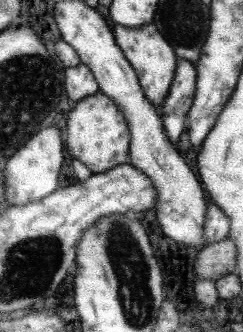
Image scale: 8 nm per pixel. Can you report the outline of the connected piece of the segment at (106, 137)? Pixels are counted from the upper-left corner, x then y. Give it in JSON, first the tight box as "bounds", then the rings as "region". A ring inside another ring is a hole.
{"bounds":[66,92,131,174],"region":[[[102,92],[73,105],[66,124],[66,147],[73,159],[81,161],[92,174],[106,173],[116,165],[128,164],[131,127],[116,102]]]}

